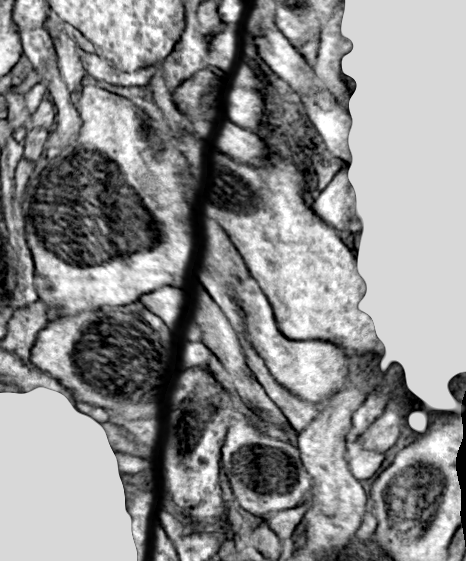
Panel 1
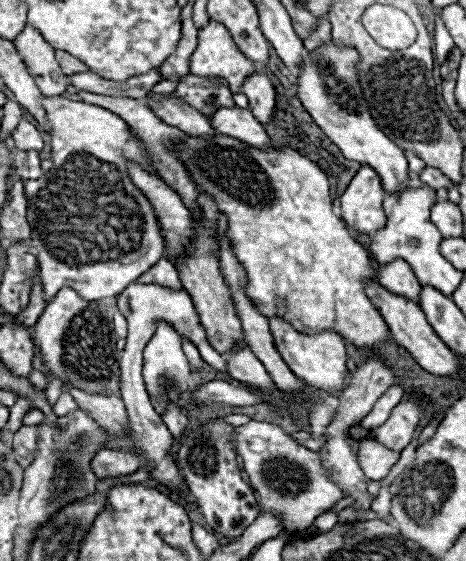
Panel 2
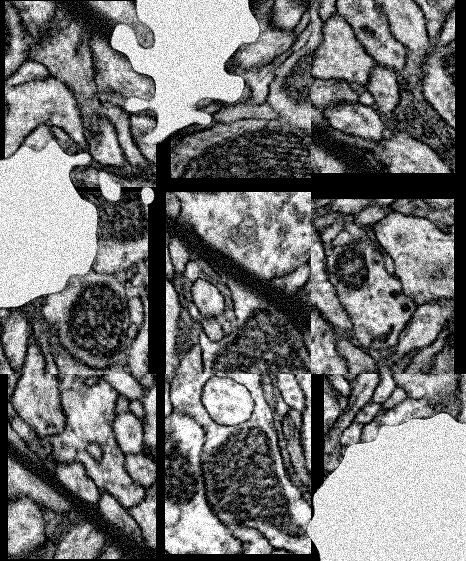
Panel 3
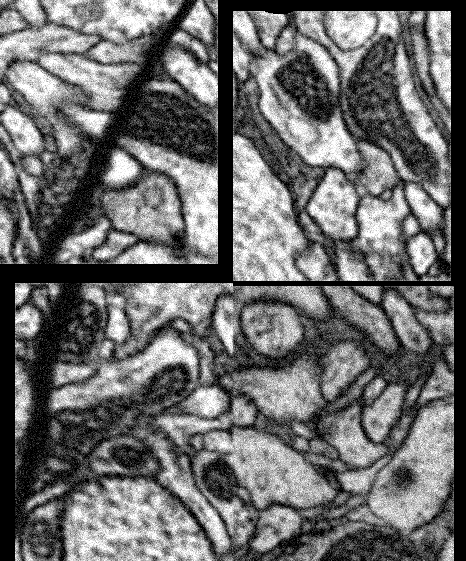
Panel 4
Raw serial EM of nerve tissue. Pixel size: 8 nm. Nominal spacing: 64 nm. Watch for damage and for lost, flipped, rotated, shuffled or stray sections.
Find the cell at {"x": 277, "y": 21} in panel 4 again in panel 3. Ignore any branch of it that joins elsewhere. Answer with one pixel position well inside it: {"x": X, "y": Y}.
{"x": 438, "y": 0}

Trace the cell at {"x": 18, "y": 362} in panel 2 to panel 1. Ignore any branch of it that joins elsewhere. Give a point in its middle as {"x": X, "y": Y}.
{"x": 20, "y": 332}

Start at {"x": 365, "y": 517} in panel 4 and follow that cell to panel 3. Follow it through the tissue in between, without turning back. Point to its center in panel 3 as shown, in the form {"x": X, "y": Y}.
{"x": 226, "y": 115}

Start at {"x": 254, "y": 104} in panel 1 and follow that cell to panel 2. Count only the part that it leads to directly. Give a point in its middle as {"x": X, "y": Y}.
{"x": 263, "y": 101}

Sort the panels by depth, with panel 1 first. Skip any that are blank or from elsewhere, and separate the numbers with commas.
1, 2, 3, 4

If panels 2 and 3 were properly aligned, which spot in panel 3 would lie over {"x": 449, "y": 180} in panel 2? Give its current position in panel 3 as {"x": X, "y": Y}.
{"x": 130, "y": 379}

